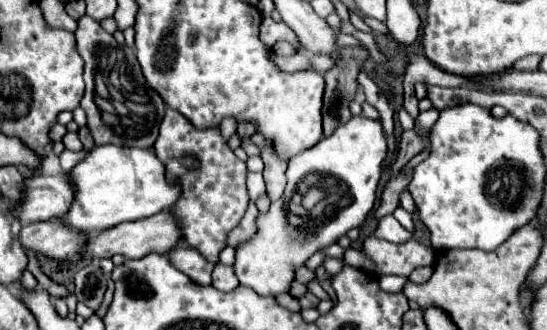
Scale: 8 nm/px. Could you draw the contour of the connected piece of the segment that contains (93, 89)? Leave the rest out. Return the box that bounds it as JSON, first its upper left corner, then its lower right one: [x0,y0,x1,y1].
[75,17,165,149]

